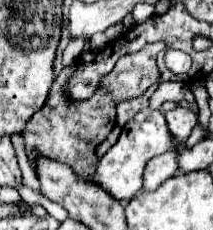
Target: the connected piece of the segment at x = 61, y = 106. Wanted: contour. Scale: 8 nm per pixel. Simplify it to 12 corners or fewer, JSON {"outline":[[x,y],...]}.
{"outline":[[163,43],[123,55],[95,95],[67,99],[65,67],[25,125],[29,163],[91,181],[115,103],[159,81]]}

